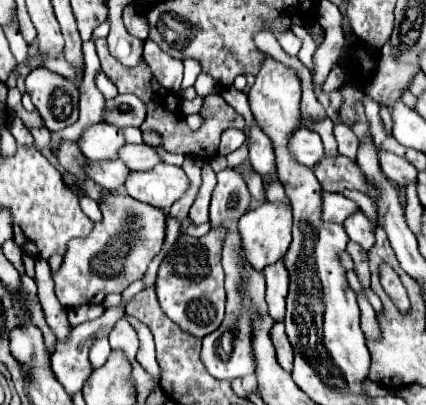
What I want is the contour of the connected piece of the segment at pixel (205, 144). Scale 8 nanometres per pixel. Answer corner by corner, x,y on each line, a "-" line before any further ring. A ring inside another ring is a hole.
97,39
95,45
97,45
97,55
101,59
101,69
111,77
111,81
117,85
119,93
133,93
133,95
137,95
145,103
145,107
147,107
147,119
143,121
143,125
139,129
143,133
145,131
159,133
159,137
161,137
161,145
159,147
163,147
165,151
169,151
169,153
181,153
181,155
193,153
195,157
209,159
209,157
217,155
219,137
221,137
221,133
225,129
229,129
229,127
243,127
245,125
243,115
239,115
221,95
211,94
205,98
203,109
199,113
203,118
201,128
197,131
191,131
187,127
187,123
185,123
183,113
181,113
181,101
179,101
179,97
159,85
159,81
155,79
155,75
151,73
149,65
143,59
135,67
125,67
125,65
119,65
119,61
115,61
115,57
111,57
105,39

